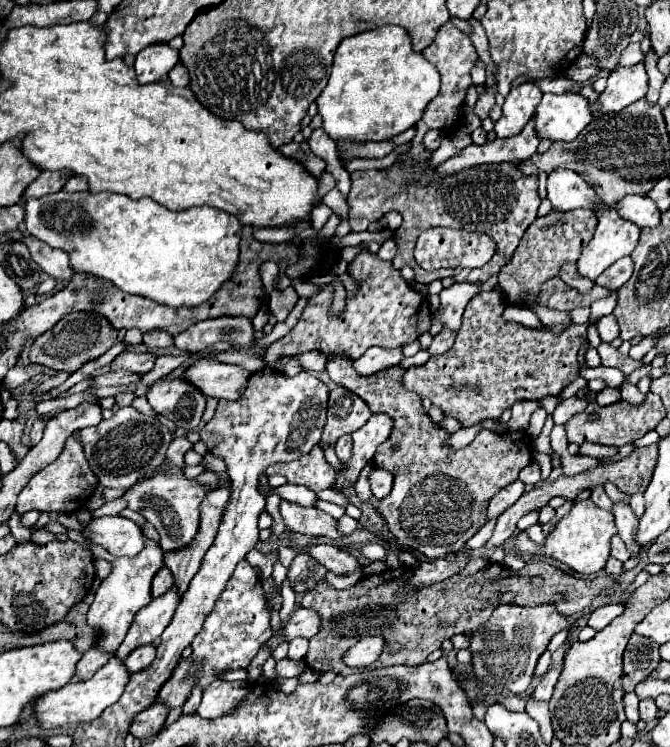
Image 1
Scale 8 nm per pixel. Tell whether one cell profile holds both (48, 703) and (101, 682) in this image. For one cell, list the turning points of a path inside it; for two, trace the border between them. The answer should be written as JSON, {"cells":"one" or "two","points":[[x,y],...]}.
{"cells":"one","points":[[68,708]]}

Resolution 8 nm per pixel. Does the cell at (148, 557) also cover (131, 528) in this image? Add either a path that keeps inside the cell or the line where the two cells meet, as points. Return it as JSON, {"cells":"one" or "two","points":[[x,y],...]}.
{"cells":"two","points":[[81,532],[87,542],[98,544],[107,550],[110,555],[118,557],[133,557],[139,554],[143,550],[144,537]]}

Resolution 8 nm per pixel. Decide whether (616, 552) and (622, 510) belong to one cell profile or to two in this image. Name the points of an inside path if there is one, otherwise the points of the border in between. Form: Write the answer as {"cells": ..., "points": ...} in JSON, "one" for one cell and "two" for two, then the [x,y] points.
{"cells":"two","points":[[618,535],[621,537],[621,540],[625,542],[627,548],[630,550],[630,553],[632,555]]}

